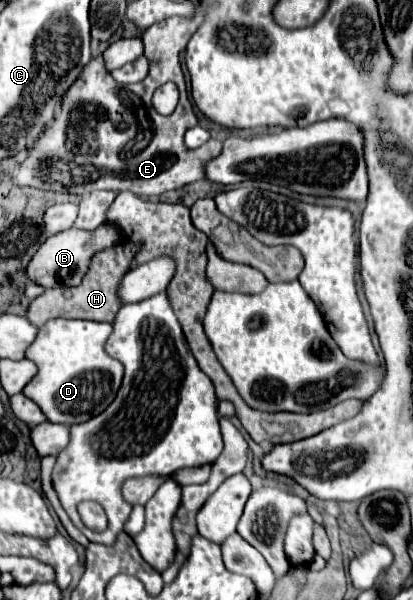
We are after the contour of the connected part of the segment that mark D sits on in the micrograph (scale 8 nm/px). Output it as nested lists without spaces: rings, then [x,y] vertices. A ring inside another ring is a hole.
[[[49,320],[37,330],[33,344],[25,350],[25,358],[33,360],[37,374],[27,384],[23,394],[31,398],[49,422],[81,424],[103,412],[115,398],[123,368],[117,360],[107,356],[103,344],[111,332],[109,322],[93,320]]]

